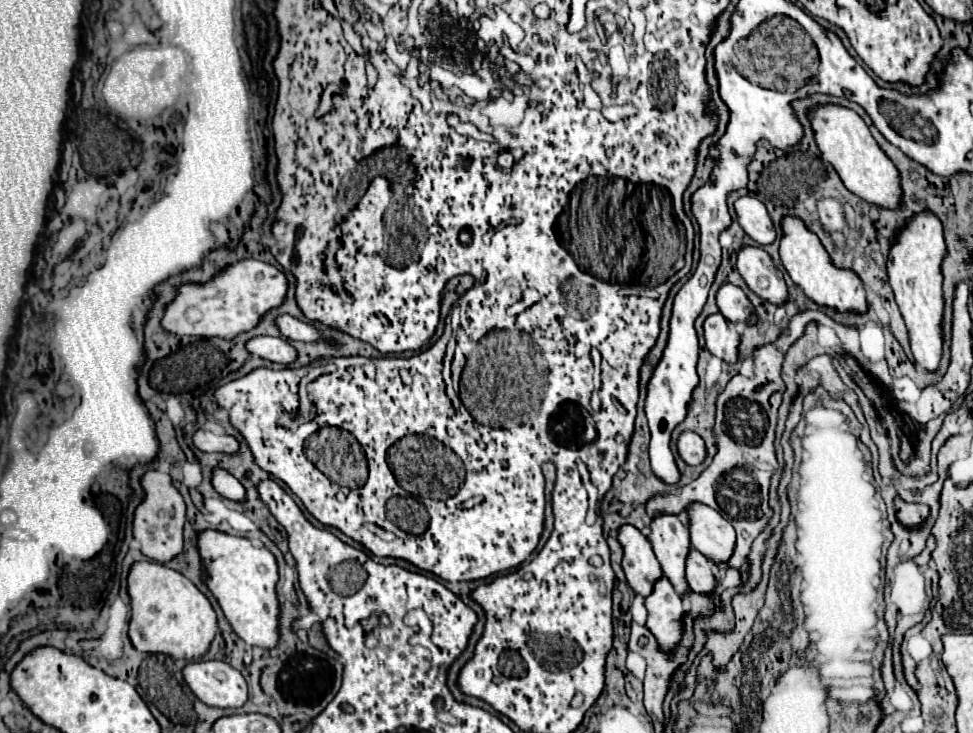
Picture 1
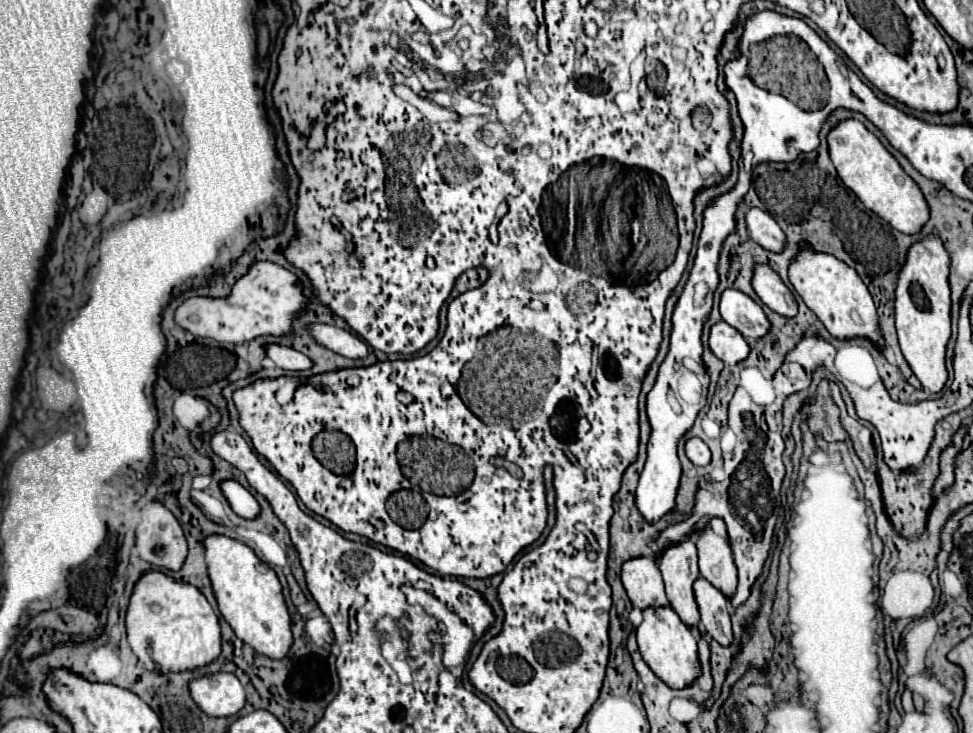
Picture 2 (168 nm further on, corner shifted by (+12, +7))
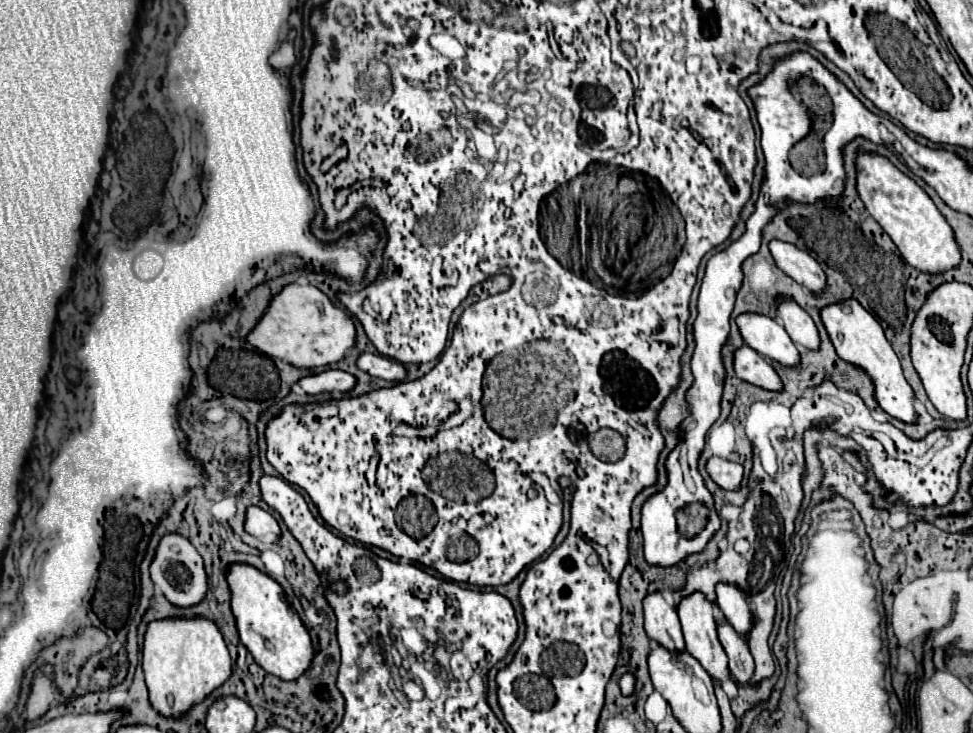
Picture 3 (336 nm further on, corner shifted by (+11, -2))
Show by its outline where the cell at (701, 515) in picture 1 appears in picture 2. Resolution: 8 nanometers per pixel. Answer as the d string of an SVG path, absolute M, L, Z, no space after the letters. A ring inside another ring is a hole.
M702 528L696 540L696 548L700 556L702 578L718 588L726 598L732 598L734 586L738 586L738 576L728 542L722 536L712 534L708 528Z

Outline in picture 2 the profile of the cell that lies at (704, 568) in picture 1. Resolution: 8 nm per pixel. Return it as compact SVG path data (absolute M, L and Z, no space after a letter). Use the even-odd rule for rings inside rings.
M698 578L694 582L694 596L702 614L704 630L720 646L730 646L734 640L734 634L732 634L732 622L728 612L728 600L704 578Z

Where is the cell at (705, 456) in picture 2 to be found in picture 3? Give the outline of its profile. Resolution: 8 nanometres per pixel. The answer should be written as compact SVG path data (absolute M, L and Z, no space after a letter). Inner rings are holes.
M721 457L707 459L707 473L721 489L739 489L739 481L743 475L743 467L739 463L731 463Z

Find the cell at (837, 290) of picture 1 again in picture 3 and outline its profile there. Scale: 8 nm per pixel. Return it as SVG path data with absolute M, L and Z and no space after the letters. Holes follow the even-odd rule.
M847 299L843 303L831 303L821 309L821 321L829 333L829 339L837 351L837 355L853 365L859 365L869 373L869 377L875 383L875 397L891 417L897 417L905 423L915 423L917 413L913 409L913 389L903 377L901 363L889 345L883 327L879 321L857 301L857 299Z

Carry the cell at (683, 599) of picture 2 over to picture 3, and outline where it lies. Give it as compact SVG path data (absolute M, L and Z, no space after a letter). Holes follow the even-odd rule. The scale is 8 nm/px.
M693 591L691 595L681 597L679 605L677 605L677 615L683 627L683 637L685 637L685 649L707 669L707 673L711 677L715 677L717 681L721 679L729 679L729 667L727 667L727 655L717 639L717 631L715 631L715 615L713 615L713 603L701 593L701 591Z

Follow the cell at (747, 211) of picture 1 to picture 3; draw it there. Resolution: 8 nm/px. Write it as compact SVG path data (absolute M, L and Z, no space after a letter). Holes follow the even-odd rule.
M771 239L769 251L773 255L775 265L783 273L793 277L795 281L803 281L803 287L807 287L809 291L821 293L821 287L825 283L825 273L821 265L807 251L799 249L797 245L785 243L781 239Z

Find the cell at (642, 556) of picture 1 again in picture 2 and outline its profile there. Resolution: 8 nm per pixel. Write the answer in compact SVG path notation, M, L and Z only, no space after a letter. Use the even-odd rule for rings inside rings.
M634 558L624 562L622 566L622 582L630 596L634 608L646 610L650 606L668 606L668 598L664 592L662 574L654 562L654 558Z

